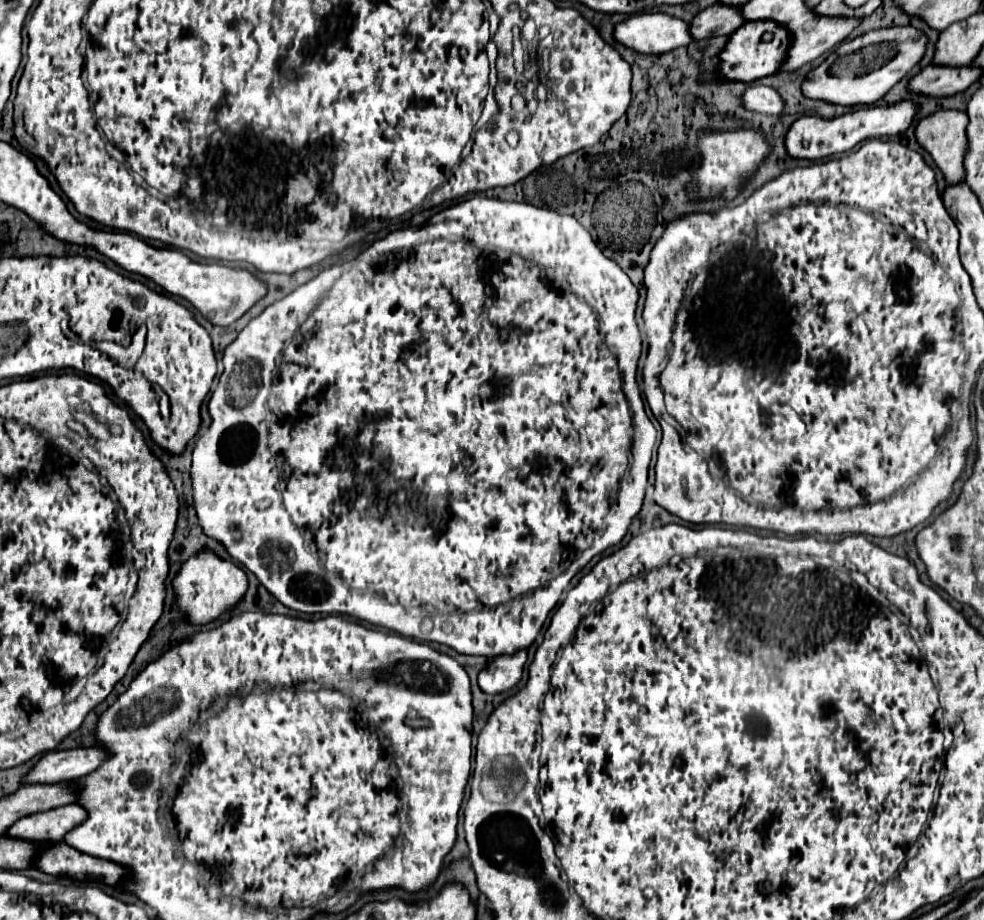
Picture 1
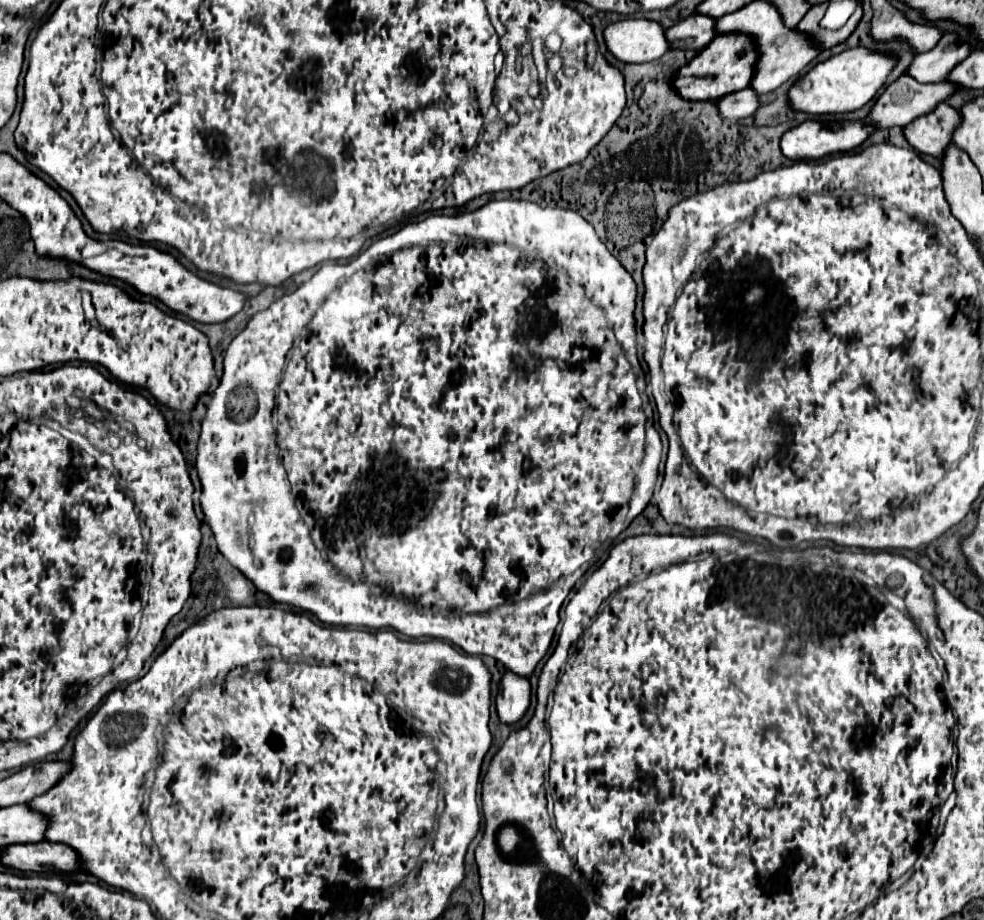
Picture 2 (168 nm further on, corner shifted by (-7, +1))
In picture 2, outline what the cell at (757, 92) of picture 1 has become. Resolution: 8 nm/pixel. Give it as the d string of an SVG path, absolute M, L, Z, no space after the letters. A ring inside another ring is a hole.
M745 88L745 90L733 92L729 96L723 96L717 102L717 106L719 106L721 116L725 116L729 120L741 120L741 118L753 116L759 110L761 100L751 88Z

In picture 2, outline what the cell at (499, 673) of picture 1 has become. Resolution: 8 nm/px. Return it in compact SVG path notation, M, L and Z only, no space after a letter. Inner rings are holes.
M507 670L501 680L501 692L495 698L501 722L515 724L529 708L529 698L531 698L529 678L517 676Z

